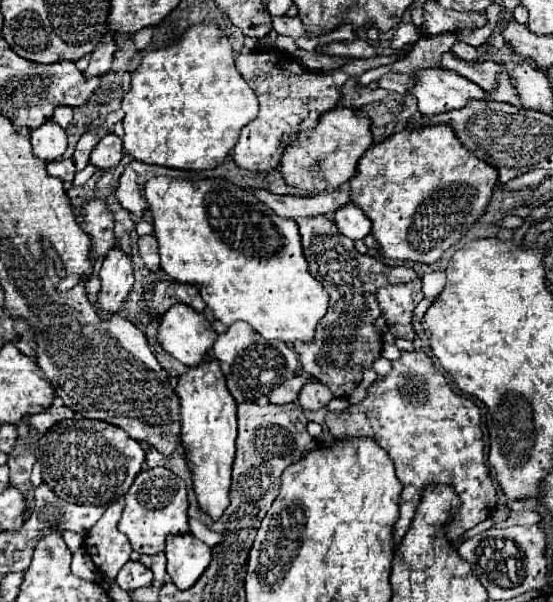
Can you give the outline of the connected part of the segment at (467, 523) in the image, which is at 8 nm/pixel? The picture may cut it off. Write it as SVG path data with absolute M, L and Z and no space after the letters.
M402 352L402 356L392 362L392 372L384 380L376 380L368 388L368 396L360 404L350 406L342 414L328 412L326 414L326 426L336 440L374 438L392 458L392 462L396 466L396 476L404 486L404 490L400 494L400 516L394 524L396 546L402 542L404 534L408 532L412 518L414 518L414 512L416 512L416 506L418 506L422 492L428 484L448 484L460 496L462 504L460 504L454 520L448 524L448 538L452 542L458 540L466 530L484 522L496 508L498 494L496 494L496 488L492 484L492 476L490 476L490 470L486 466L486 460L484 460L480 410L470 398L456 394L448 386L446 378L442 378L442 372L438 372L438 368L434 366L434 360L424 352Z

